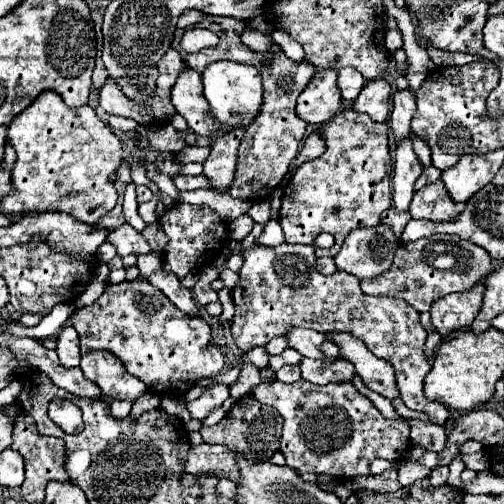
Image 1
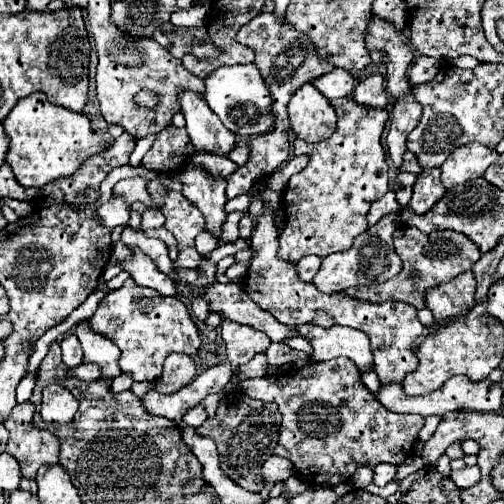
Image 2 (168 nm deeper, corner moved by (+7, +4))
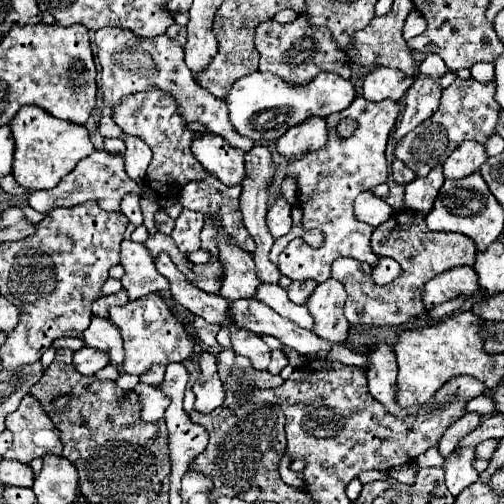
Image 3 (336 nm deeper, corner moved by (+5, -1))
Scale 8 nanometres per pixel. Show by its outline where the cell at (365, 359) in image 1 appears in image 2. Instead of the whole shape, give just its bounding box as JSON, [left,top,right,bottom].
[299,325,373,373]

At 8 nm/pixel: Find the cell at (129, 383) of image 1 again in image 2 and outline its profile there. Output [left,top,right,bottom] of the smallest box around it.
[75,323,121,381]

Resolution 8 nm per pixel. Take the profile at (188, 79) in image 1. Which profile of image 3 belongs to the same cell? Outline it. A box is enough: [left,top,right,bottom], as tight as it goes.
[193,134,245,186]

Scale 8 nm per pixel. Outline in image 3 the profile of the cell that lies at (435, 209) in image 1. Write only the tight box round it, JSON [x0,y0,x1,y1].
[403,164,443,212]

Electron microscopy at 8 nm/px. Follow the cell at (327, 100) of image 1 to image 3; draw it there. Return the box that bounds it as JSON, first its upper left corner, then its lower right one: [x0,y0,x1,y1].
[275,118,327,160]

